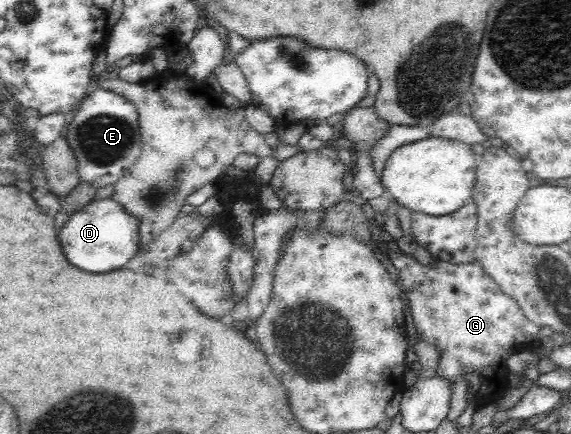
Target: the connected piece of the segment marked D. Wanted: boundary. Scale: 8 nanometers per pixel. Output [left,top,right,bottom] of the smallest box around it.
[58,197,140,273]

